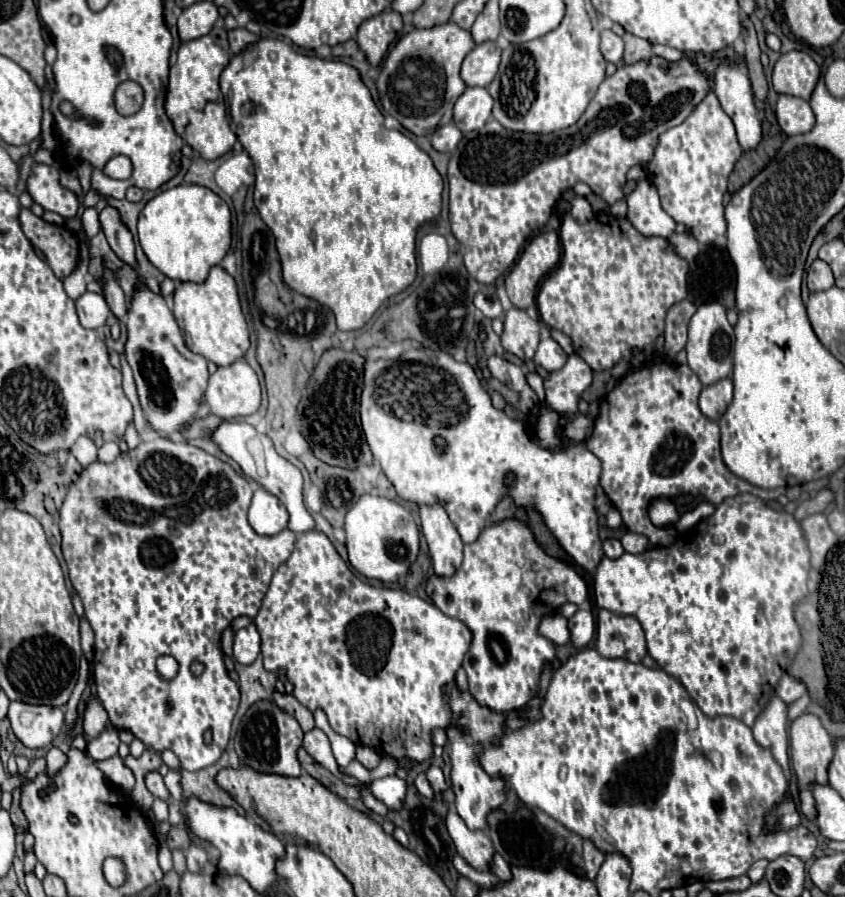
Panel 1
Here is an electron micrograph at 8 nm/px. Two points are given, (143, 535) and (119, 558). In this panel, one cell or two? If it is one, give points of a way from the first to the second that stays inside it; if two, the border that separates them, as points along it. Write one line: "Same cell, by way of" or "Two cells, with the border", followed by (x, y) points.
Same cell, by way of (127, 528)

